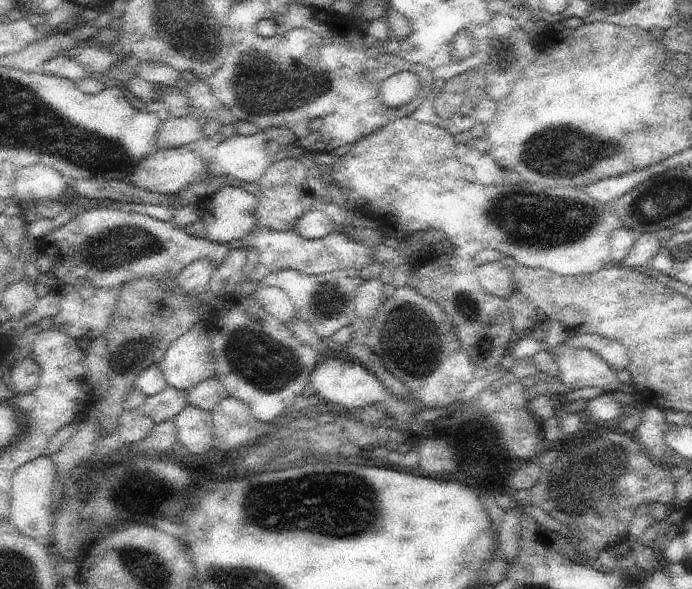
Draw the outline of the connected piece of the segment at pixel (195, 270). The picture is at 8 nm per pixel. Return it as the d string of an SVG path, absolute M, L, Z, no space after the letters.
M198 259L175 278L178 288L182 294L197 298L198 294L209 289L209 282L216 269L210 259Z

